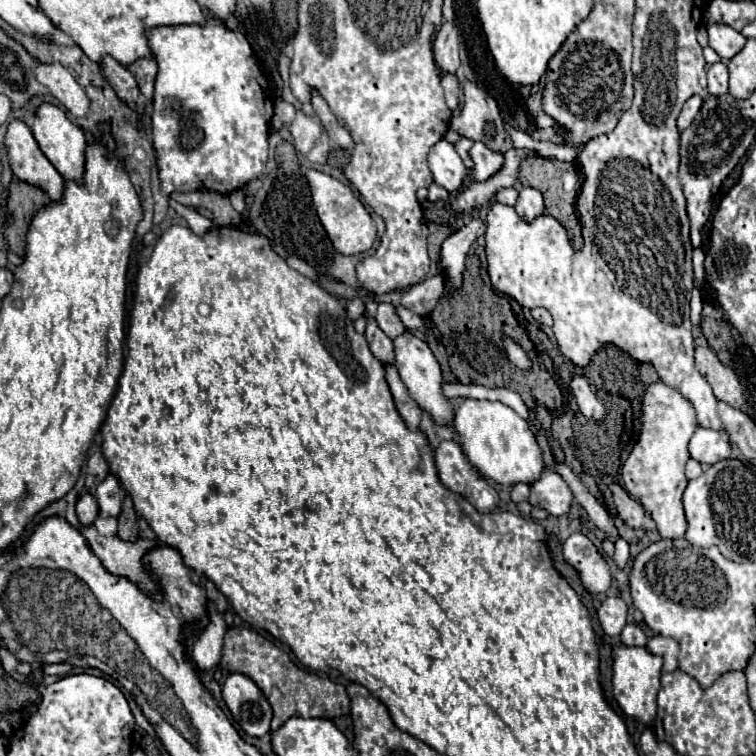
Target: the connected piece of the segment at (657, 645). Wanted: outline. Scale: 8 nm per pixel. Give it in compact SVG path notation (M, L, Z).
M653 635L647 643L647 649L653 655L663 657L663 671L675 671L677 669L677 653L679 653L679 645L675 639L671 637L663 637L663 635Z

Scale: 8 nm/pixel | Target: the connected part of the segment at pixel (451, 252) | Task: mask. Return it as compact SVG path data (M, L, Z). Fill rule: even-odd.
M475 215L467 225L463 225L457 233L449 235L443 245L441 245L441 263L445 269L445 275L449 275L449 281L453 287L461 287L461 273L463 273L463 263L465 255L469 251L469 245L485 235L485 225L487 221L479 215Z

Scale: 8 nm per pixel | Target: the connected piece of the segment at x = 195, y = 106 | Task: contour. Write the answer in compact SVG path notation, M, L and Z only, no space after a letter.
M207 17L205 25L153 27L147 29L145 35L159 67L153 93L151 139L157 153L163 193L171 195L209 189L227 195L261 177L267 163L269 121L274 108L273 101L267 99L270 93L260 63L251 53L245 35L227 29L225 21L219 17Z

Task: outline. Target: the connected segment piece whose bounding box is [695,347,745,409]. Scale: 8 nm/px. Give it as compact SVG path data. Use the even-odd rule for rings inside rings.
M697 347L695 349L695 365L701 371L701 375L709 381L713 387L713 393L719 401L729 403L735 409L741 409L743 405L743 389L735 375L735 371L721 363L717 353L711 347Z

